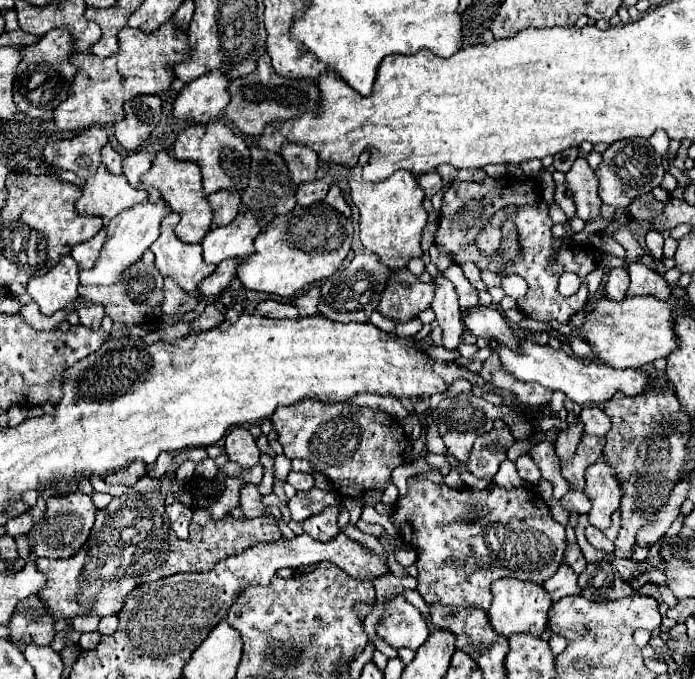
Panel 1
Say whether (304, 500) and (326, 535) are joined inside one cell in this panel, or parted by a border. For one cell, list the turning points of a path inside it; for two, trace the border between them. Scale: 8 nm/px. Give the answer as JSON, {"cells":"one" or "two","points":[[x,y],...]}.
{"cells":"two","points":[[302,523],[306,519],[308,519],[308,517],[311,517],[312,515],[316,515],[316,513],[323,511],[327,506],[340,506]]}

